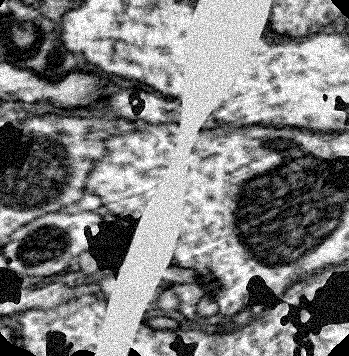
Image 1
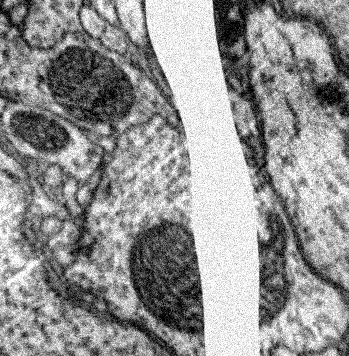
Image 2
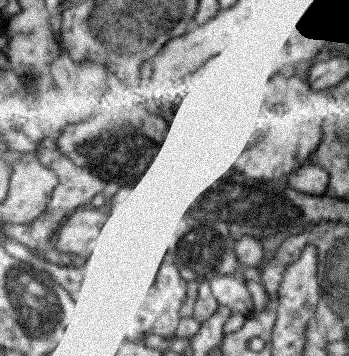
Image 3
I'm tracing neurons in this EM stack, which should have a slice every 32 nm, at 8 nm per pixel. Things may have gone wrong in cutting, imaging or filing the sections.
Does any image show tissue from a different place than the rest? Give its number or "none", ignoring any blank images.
3

